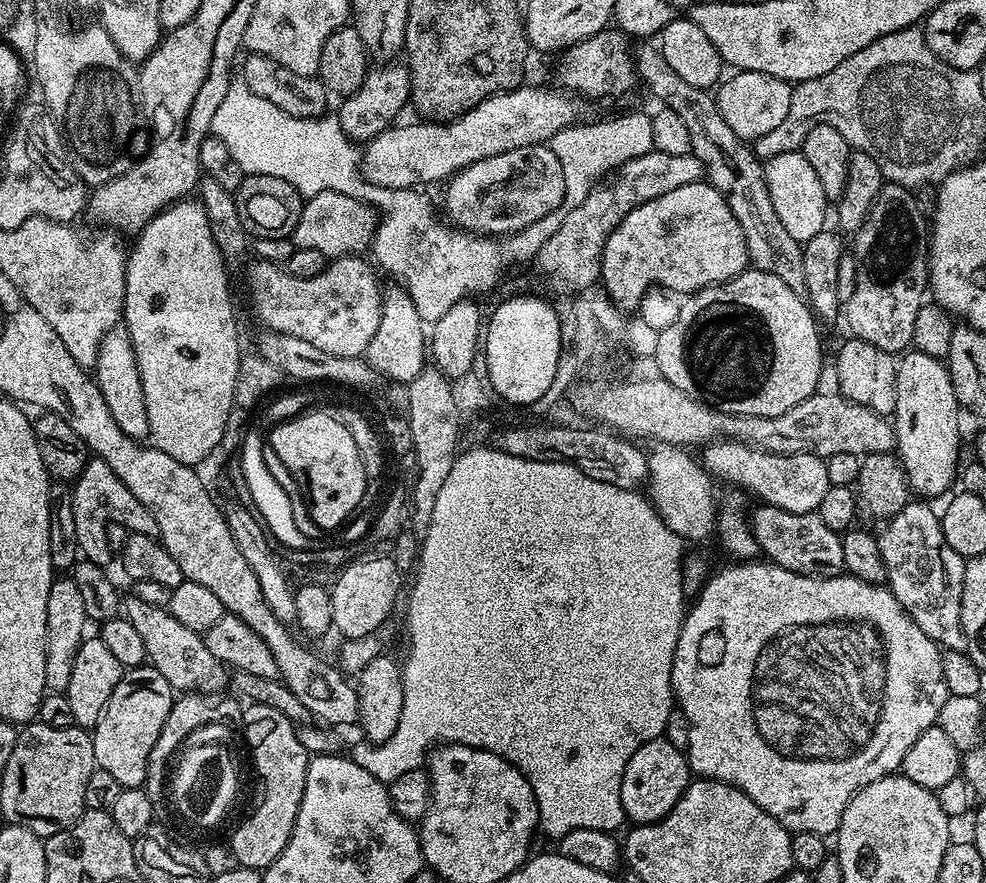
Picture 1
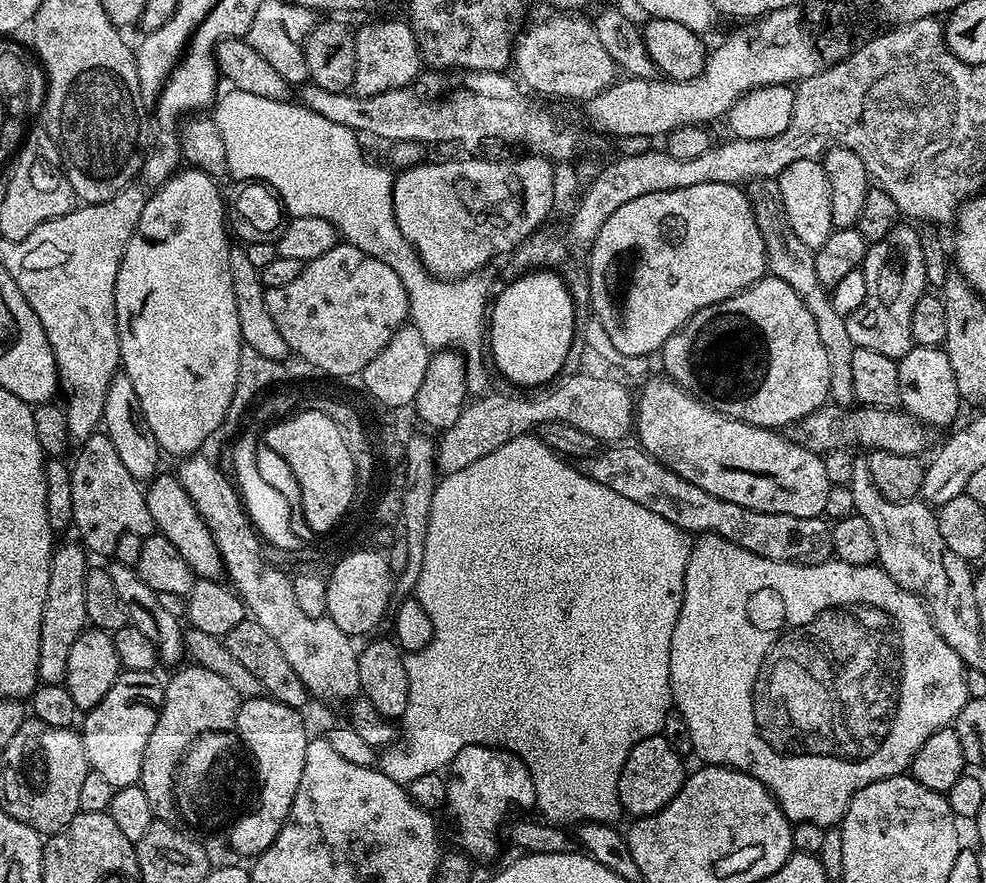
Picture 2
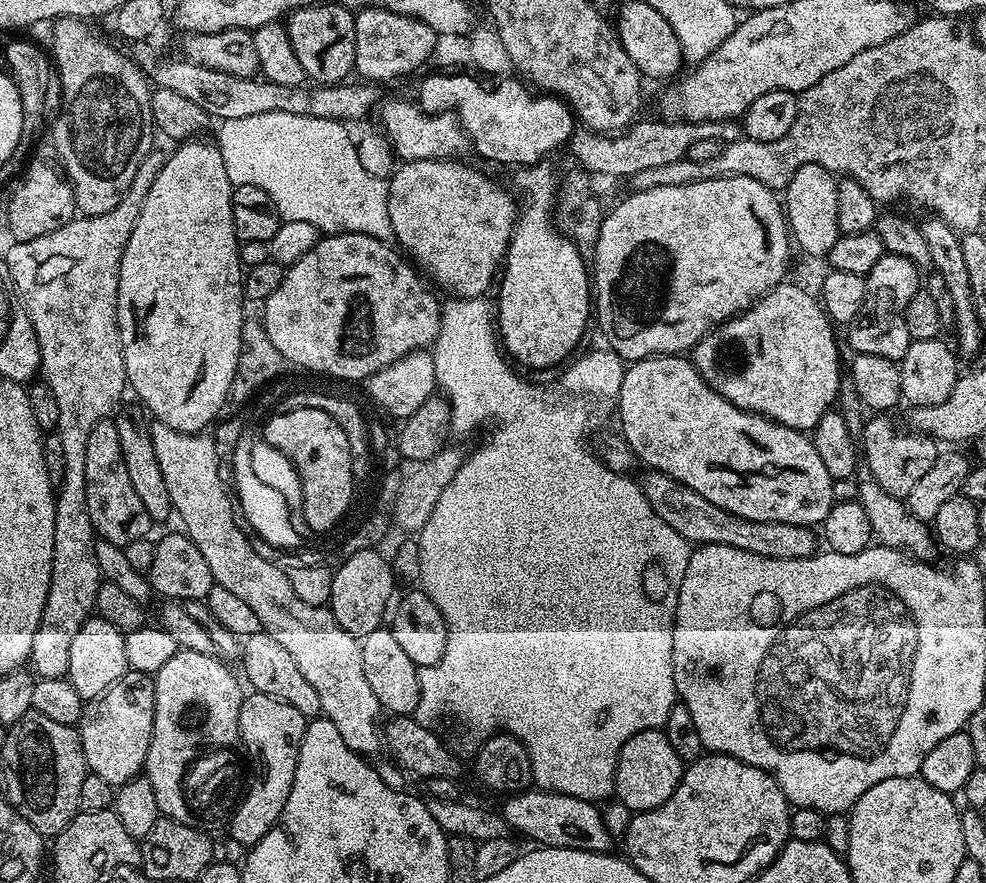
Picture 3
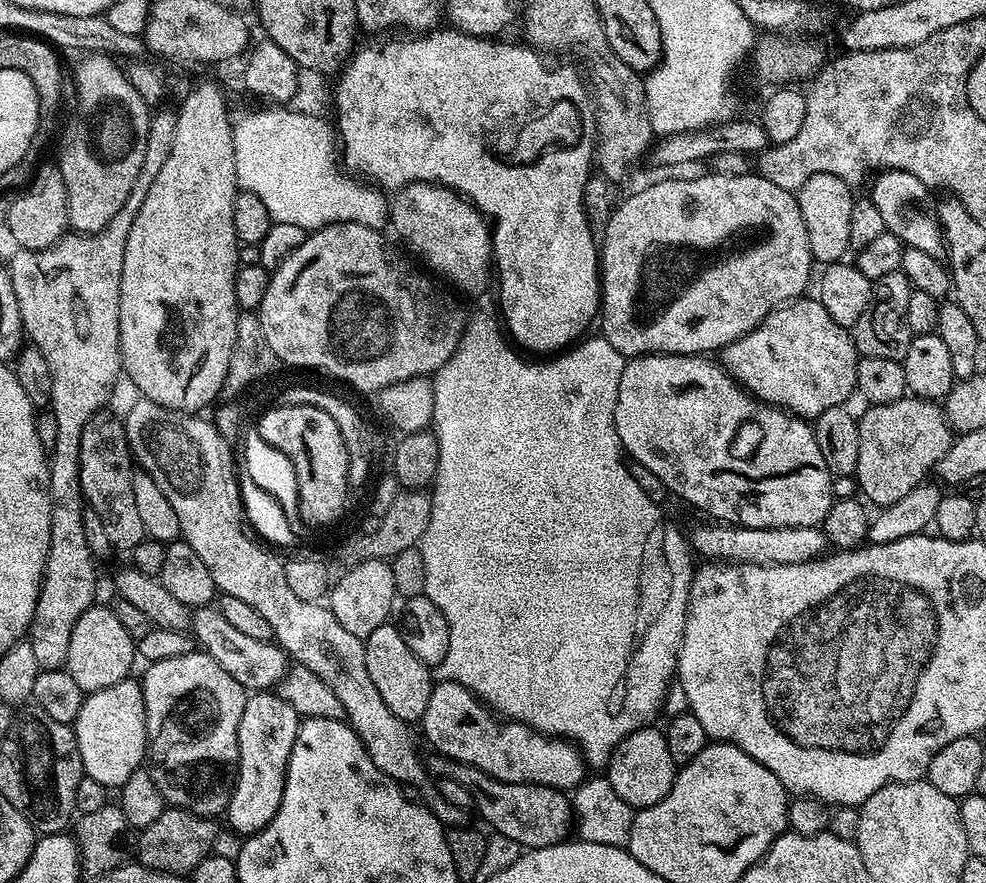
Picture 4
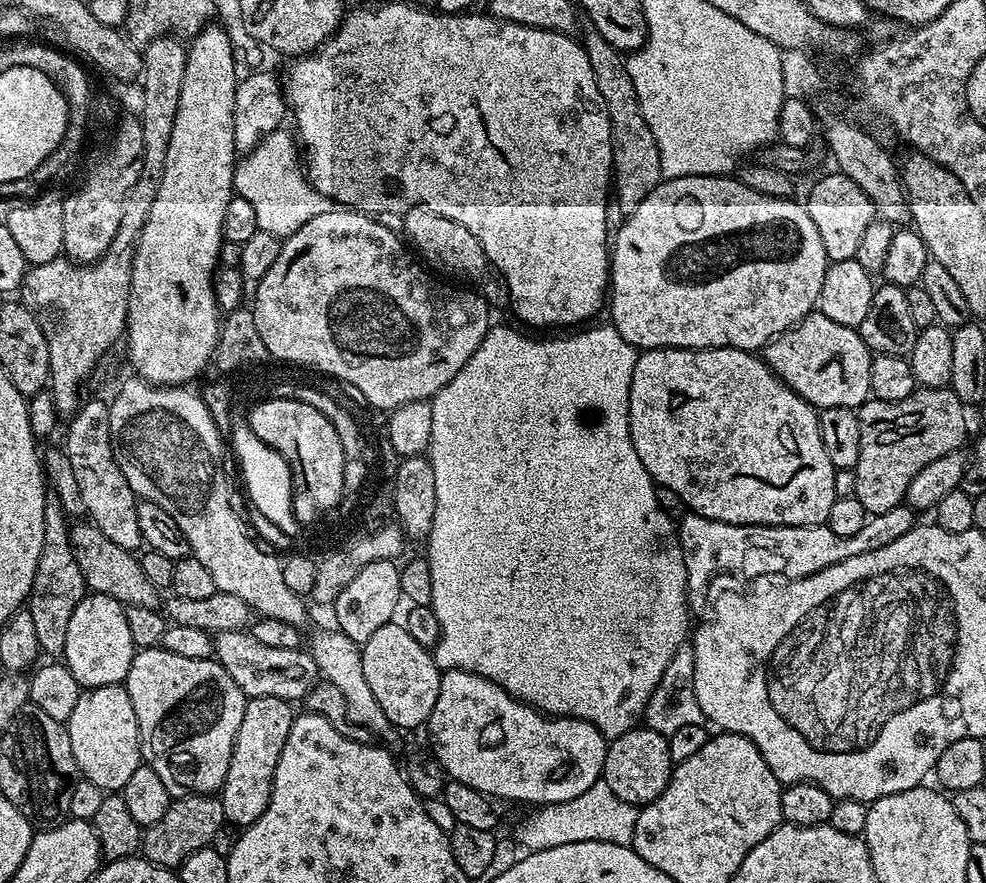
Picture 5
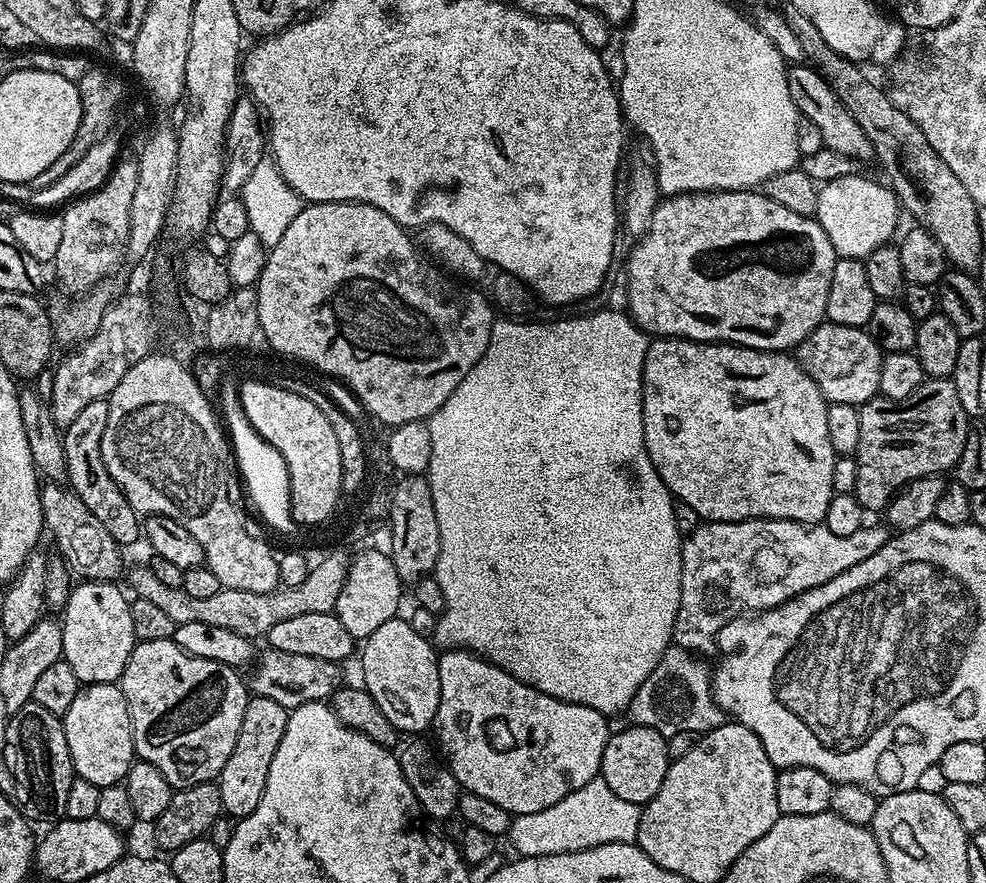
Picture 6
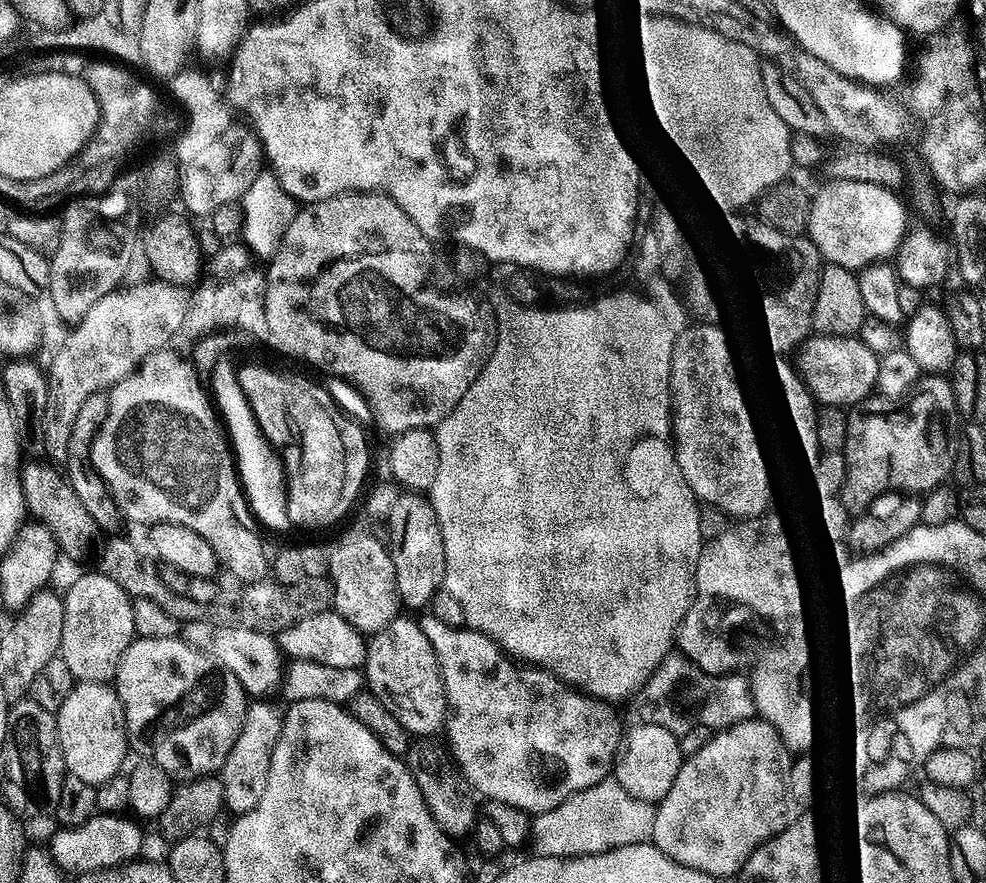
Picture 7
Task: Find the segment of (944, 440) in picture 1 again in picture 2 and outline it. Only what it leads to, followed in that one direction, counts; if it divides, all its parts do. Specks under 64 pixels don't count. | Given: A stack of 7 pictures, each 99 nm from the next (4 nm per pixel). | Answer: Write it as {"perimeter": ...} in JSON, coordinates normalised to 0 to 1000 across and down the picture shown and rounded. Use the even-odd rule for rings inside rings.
{"perimeter":[[[925,393],[911,409],[911,437],[916,465],[931,472],[936,480],[946,486],[959,484],[976,461],[972,433],[968,433],[968,419],[963,419],[963,405],[958,401],[956,393]]]}

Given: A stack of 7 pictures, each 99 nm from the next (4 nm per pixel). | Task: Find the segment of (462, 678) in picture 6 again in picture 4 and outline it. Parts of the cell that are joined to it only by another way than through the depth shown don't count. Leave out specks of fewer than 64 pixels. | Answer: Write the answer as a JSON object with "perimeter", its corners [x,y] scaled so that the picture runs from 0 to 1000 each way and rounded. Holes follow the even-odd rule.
{"perimeter":[[[459,770],[439,773],[428,820],[429,823],[451,824],[458,829],[452,848],[457,860],[469,865],[480,865],[485,872],[509,886],[551,888],[554,883],[552,874],[560,873],[572,874],[571,891],[576,895],[587,892],[594,883],[592,853],[583,843],[563,834],[554,834],[538,822],[524,820],[522,815],[508,813],[477,780]]]}

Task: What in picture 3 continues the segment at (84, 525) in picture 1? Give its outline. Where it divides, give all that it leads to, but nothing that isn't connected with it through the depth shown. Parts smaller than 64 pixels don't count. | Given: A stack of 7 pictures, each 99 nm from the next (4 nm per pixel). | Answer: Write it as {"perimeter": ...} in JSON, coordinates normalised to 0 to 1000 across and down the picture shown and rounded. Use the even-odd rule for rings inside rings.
{"perimeter":[[[112,473],[99,478],[91,489],[87,505],[87,569],[93,599],[100,610],[114,617],[127,619],[136,612],[149,608],[153,598],[156,598],[156,590],[152,582],[148,582],[148,573],[141,567],[133,549],[132,537],[124,519],[119,482]]]}

